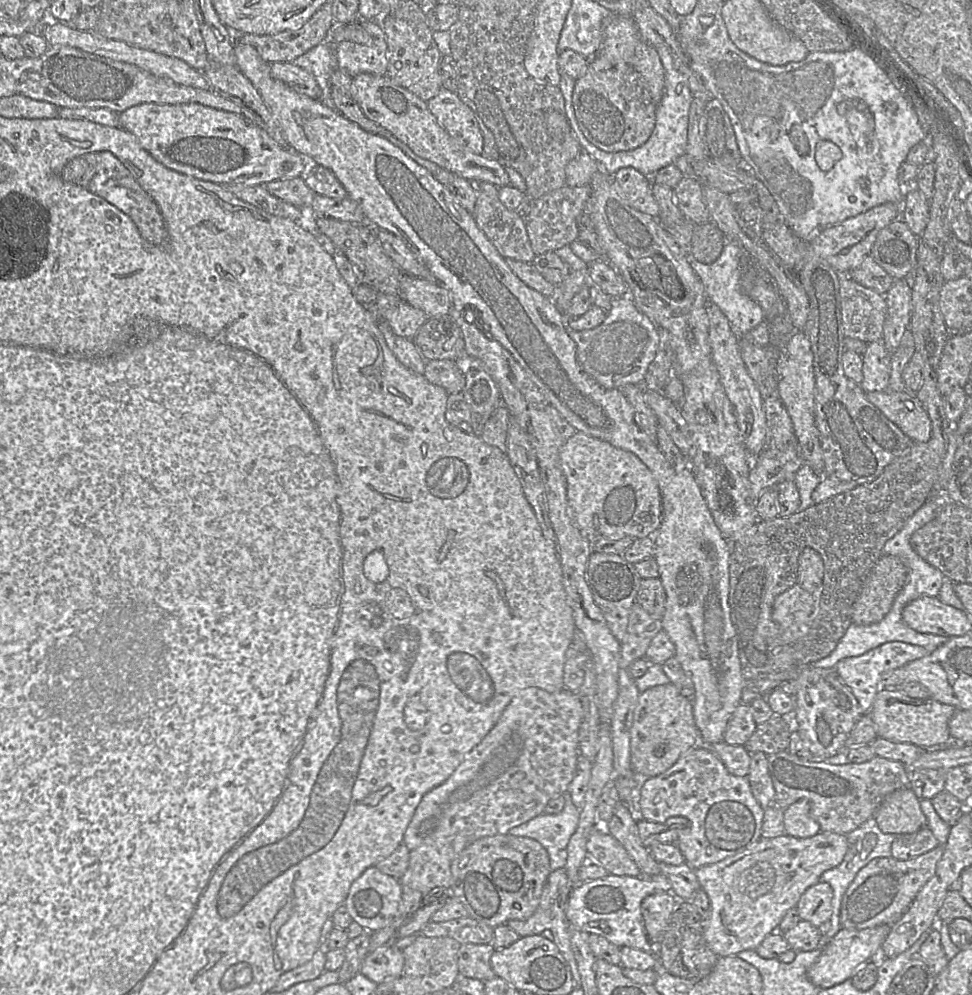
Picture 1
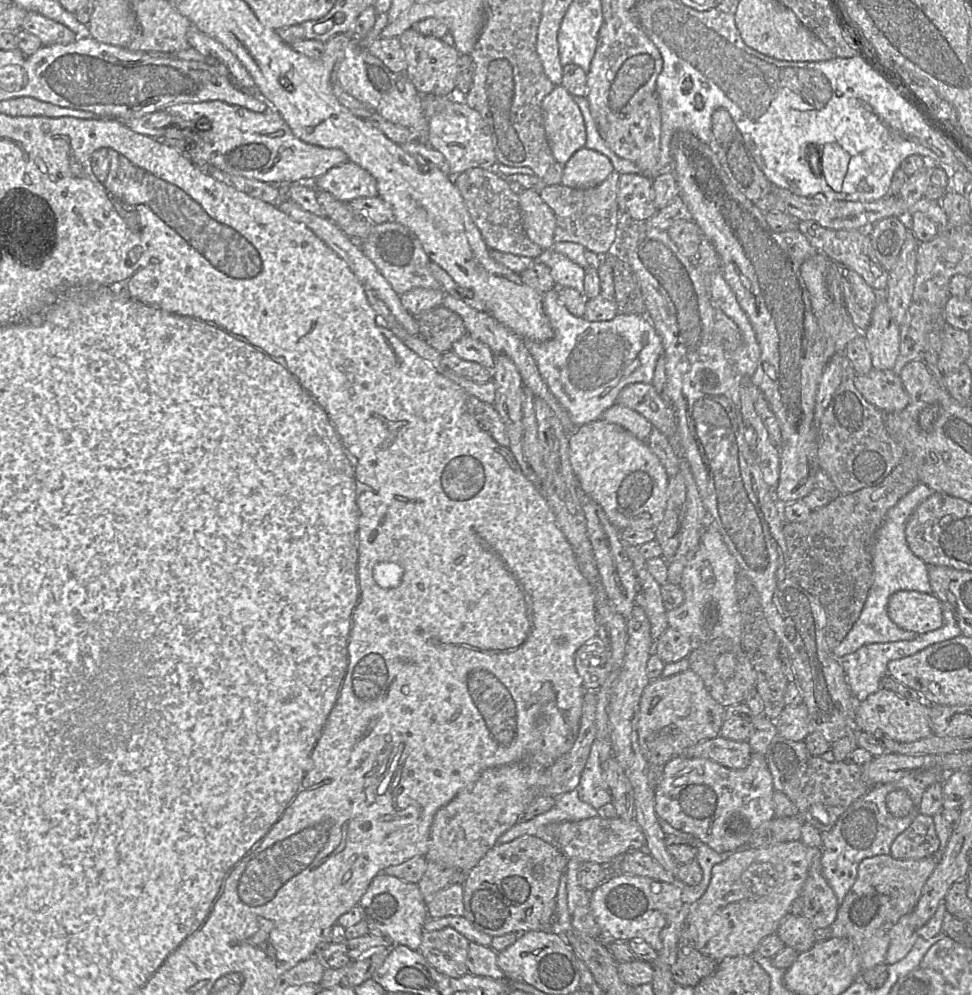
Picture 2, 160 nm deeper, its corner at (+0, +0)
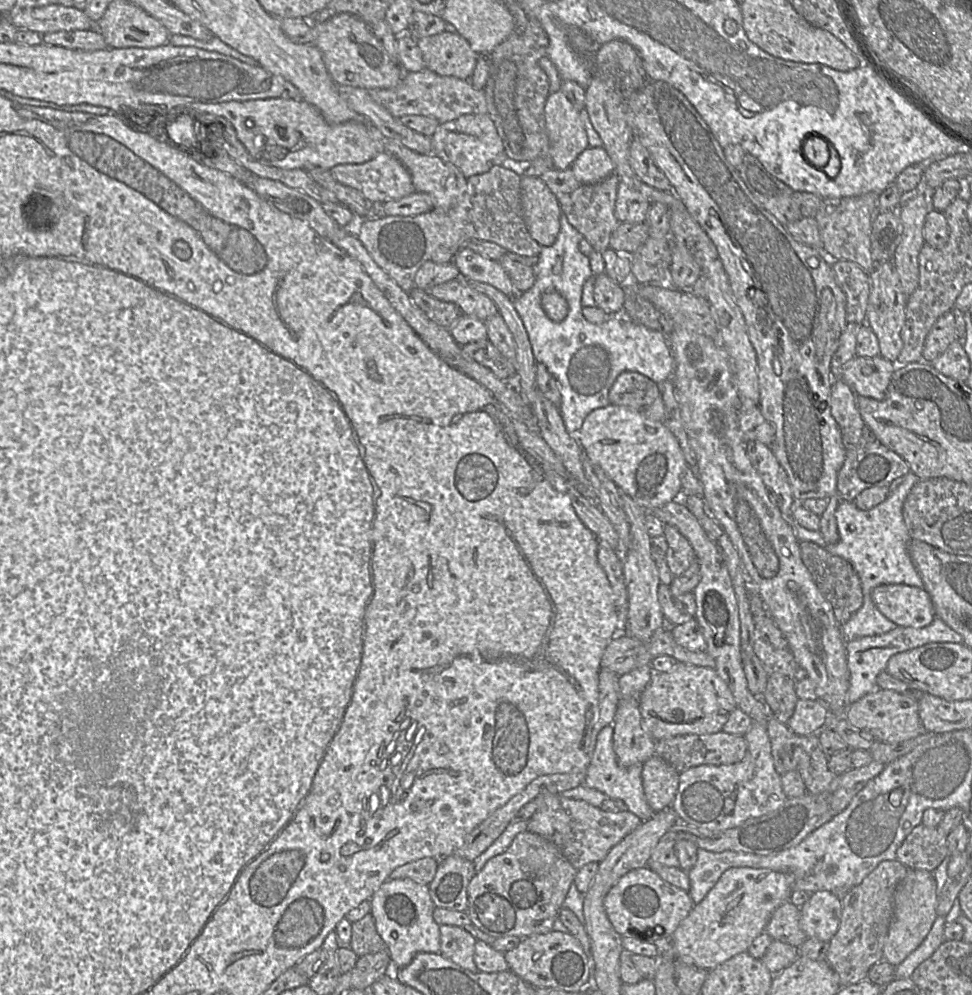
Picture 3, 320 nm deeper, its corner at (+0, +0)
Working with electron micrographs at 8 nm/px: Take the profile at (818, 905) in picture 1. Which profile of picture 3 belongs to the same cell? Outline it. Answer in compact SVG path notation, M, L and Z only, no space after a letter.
M827 890L811 893L800 907L800 925L806 936L827 943L836 934L840 917L841 898Z

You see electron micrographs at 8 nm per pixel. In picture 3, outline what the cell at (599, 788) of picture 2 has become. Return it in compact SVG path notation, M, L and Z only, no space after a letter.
M613 725L605 726L597 735L595 749L583 785L602 792L609 799L623 801L625 809L639 817L642 822L646 821L652 818L655 812L648 805L645 797L642 783L643 764L635 763L631 766L620 764L613 749Z

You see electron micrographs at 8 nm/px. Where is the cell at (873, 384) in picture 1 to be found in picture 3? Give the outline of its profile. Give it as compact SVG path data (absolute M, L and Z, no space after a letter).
M892 261L876 263L869 272L870 293L865 323L874 331L879 341L880 355L895 363L903 348L902 328L905 322L905 308L908 297L904 294L899 276Z

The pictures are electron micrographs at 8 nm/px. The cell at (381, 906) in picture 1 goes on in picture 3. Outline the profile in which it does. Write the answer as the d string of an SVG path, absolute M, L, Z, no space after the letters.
M411 879L387 880L370 899L371 914L377 932L387 945L387 952L396 968L406 967L419 953L440 953L440 927L433 918L436 908L428 885Z

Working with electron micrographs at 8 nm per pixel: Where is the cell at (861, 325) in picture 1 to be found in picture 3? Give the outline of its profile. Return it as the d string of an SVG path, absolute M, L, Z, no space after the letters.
M838 260L831 267L837 285L846 296L847 323L865 323L870 293L869 273L847 260Z

